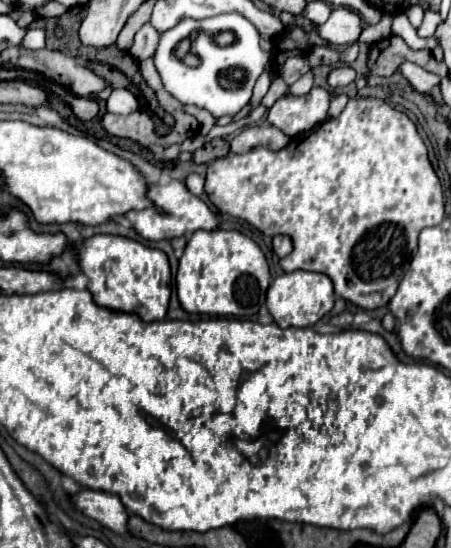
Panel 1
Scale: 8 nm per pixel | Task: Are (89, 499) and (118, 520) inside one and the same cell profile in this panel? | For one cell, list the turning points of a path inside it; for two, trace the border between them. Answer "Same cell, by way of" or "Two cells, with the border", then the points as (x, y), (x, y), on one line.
Same cell, by way of (99, 515)

